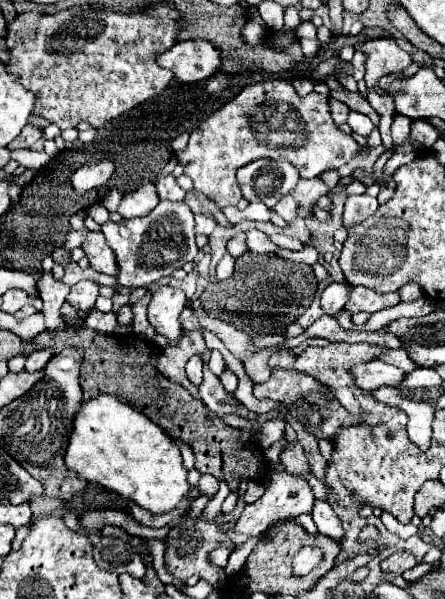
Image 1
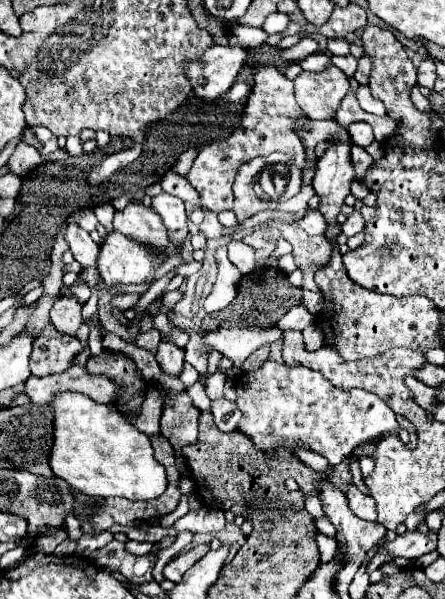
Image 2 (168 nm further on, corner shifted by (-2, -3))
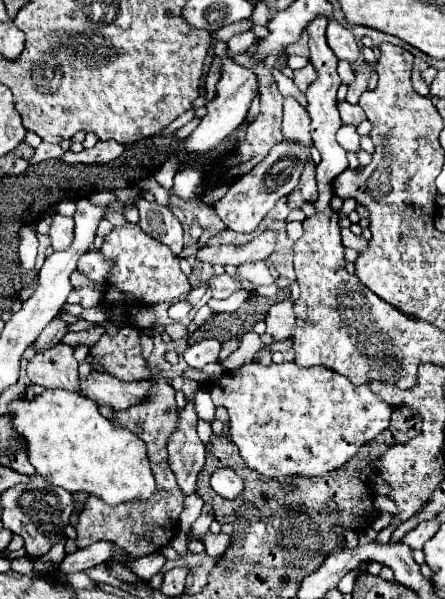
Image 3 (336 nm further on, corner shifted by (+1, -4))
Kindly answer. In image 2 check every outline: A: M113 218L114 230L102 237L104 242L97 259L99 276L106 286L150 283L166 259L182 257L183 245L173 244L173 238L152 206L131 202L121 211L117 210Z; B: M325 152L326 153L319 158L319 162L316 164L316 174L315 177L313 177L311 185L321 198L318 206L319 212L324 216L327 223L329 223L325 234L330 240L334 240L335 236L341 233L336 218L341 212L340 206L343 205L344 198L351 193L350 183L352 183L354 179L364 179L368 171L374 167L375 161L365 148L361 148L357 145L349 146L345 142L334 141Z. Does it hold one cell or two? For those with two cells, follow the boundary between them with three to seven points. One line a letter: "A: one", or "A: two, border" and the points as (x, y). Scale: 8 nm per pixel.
A: two, border (114, 230), (141, 243), (151, 244), (161, 251), (167, 246), (166, 237), (168, 235)
B: two, border (351, 146), (349, 159), (355, 178)

